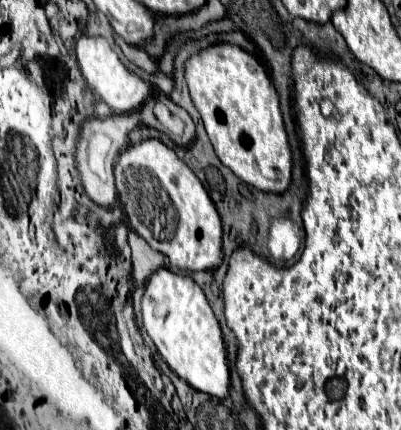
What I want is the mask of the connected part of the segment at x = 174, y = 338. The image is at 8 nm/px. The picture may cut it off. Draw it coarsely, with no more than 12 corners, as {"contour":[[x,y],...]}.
{"contour":[[158,268],[142,318],[164,362],[226,398],[220,324],[202,288]]}

